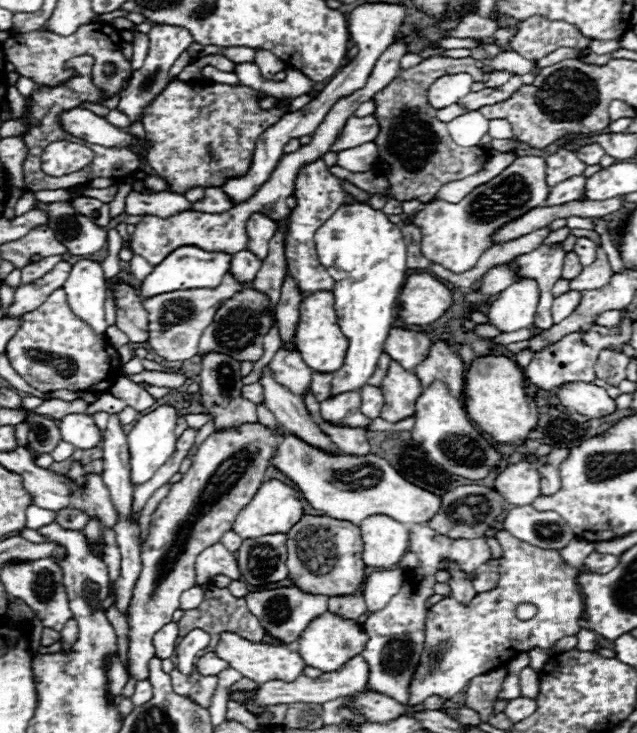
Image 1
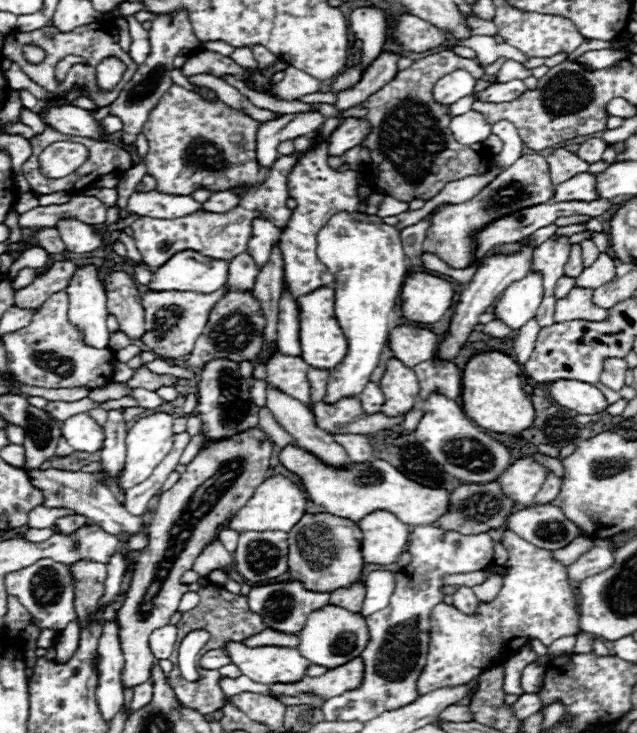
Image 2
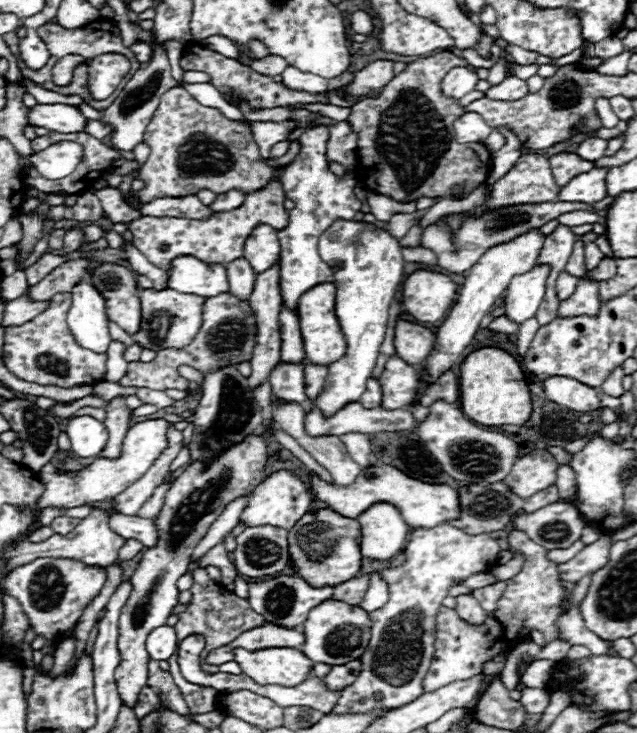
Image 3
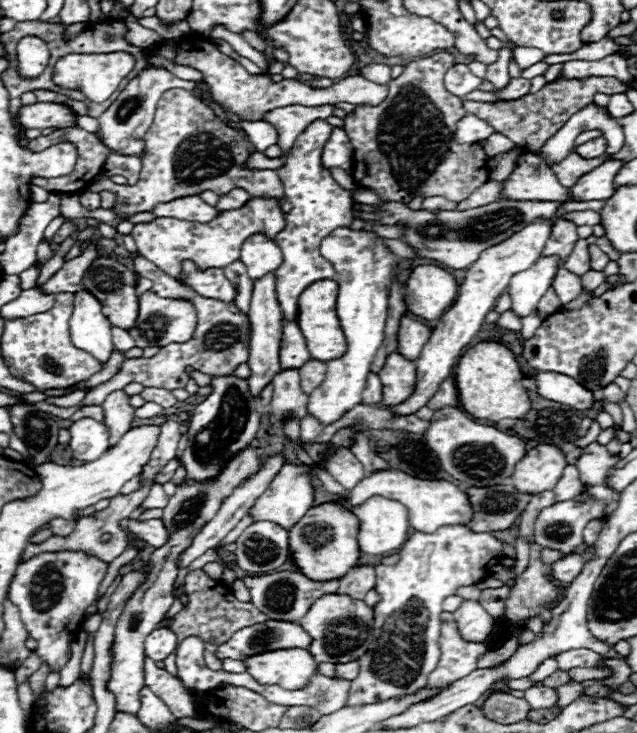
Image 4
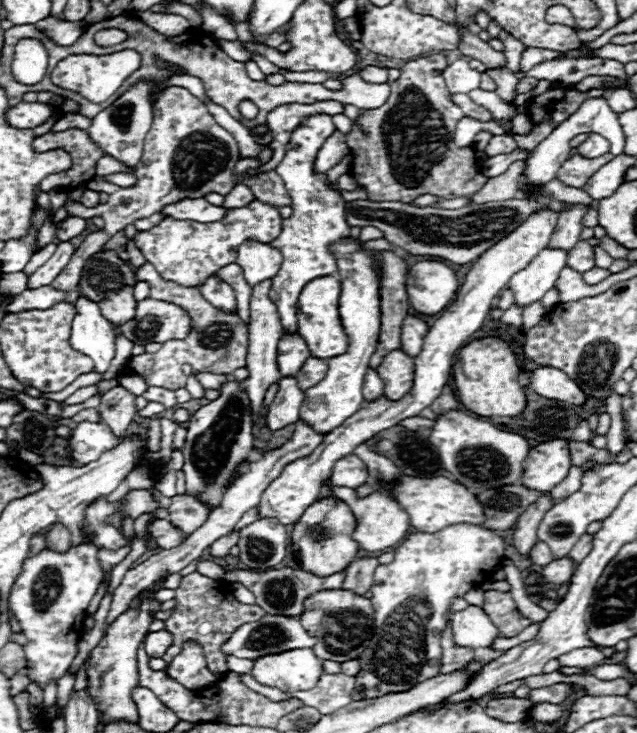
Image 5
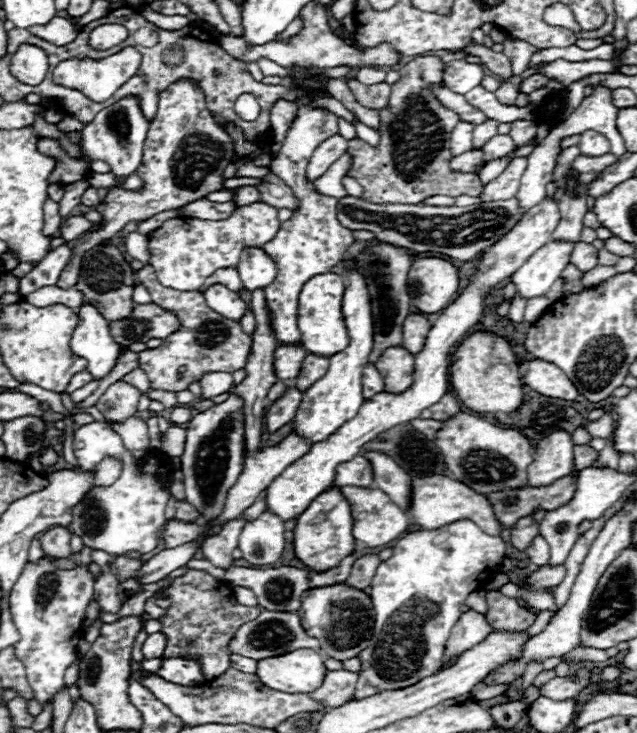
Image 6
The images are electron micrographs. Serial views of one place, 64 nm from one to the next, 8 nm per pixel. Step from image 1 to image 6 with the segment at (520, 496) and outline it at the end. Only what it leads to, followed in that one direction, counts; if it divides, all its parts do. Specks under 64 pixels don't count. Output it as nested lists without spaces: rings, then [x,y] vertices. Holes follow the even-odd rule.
[[[552,432],[544,440],[538,442],[532,454],[532,464],[528,466],[528,486],[532,488],[542,488],[548,484],[554,484],[556,480],[568,476],[574,470],[574,454],[572,454],[572,438],[568,432]]]

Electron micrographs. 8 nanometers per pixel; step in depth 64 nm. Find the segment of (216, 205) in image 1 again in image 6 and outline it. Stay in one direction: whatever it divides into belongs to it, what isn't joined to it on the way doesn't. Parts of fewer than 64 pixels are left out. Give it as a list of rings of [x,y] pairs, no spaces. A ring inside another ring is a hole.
[[[242,186],[240,190],[232,190],[232,202],[236,206],[248,206],[252,202],[258,202],[260,194],[254,186]]]

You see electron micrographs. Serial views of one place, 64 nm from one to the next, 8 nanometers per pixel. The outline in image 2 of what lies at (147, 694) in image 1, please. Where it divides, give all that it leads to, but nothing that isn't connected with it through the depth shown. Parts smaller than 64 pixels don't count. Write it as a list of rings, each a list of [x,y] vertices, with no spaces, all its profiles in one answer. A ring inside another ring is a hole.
[[[144,682],[134,688],[134,698],[132,698],[132,710],[140,710],[152,700],[152,682]]]

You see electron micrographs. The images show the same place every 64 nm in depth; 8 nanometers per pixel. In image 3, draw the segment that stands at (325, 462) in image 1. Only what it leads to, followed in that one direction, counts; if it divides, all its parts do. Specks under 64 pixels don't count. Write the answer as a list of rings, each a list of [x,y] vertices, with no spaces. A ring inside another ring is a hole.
[[[388,464],[368,466],[366,470],[362,470],[360,476],[356,476],[356,480],[348,488],[338,486],[338,484],[326,484],[320,476],[310,474],[310,488],[312,488],[312,494],[316,496],[316,500],[324,502],[328,508],[332,508],[334,512],[340,512],[342,516],[348,516],[348,518],[358,518],[360,512],[366,512],[366,508],[376,502],[396,504],[396,508],[400,508],[400,514],[404,516],[404,522],[412,528],[434,528],[460,514],[458,496],[452,486],[426,484],[426,482],[408,478],[404,472],[400,472],[398,468],[392,468]]]

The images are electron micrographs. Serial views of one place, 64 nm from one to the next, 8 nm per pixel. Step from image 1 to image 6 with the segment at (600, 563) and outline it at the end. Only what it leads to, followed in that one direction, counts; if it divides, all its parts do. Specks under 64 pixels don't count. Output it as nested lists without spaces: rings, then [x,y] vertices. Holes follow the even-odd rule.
[[[546,564],[546,566],[540,566],[534,574],[522,576],[522,578],[524,578],[524,582],[528,582],[534,588],[548,588],[548,586],[558,586],[564,580],[564,576],[566,576],[564,564],[560,564],[560,566]]]

